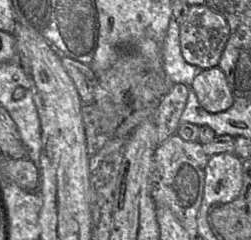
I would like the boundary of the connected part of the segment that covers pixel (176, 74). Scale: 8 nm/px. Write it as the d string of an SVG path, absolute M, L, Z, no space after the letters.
M174 19L170 21L162 45L162 65L166 75L174 84L184 84L188 87L203 70L198 66L187 63L183 58L179 41L179 24Z

